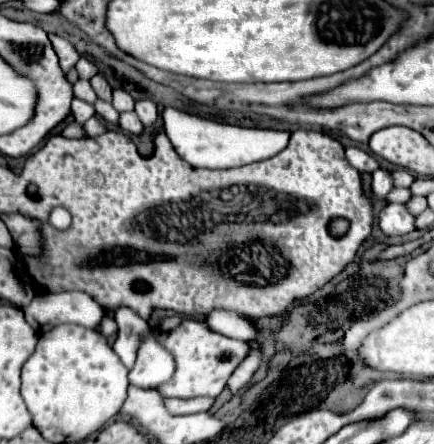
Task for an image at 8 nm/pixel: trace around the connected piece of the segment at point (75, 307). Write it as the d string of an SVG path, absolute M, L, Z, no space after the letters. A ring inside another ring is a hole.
M63 291L63 293L41 293L37 295L25 311L27 323L37 331L75 323L87 329L97 329L105 311L83 291Z

